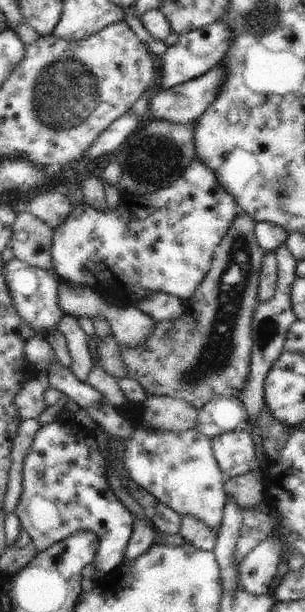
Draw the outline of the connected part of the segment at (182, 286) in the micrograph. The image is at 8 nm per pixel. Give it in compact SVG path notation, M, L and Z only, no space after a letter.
M195 158L180 178L177 179L177 182L171 183L167 188L140 196L139 198L130 197L128 194L122 195L119 208L116 212L113 212L109 208L101 212L85 204L73 207L65 224L62 224L54 230L52 238L53 270L55 270L64 281L91 287L112 304L134 306L134 302L141 300L149 291L169 293L170 295L175 295L185 300L193 294L193 291L202 283L204 276L209 272L216 248L221 244L227 231L232 227L236 216L239 215L241 211L242 208L228 192L225 192L225 189L219 184L215 174L199 159Z

